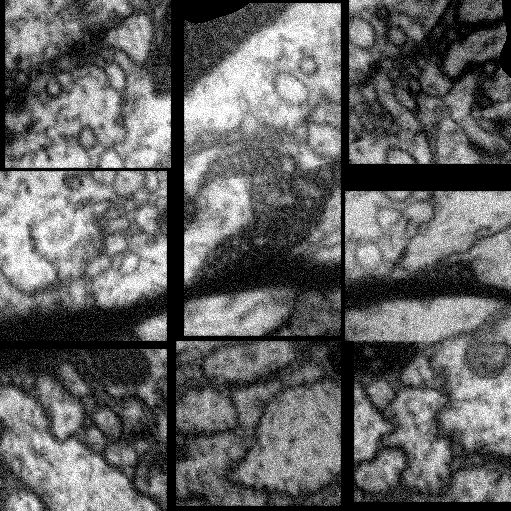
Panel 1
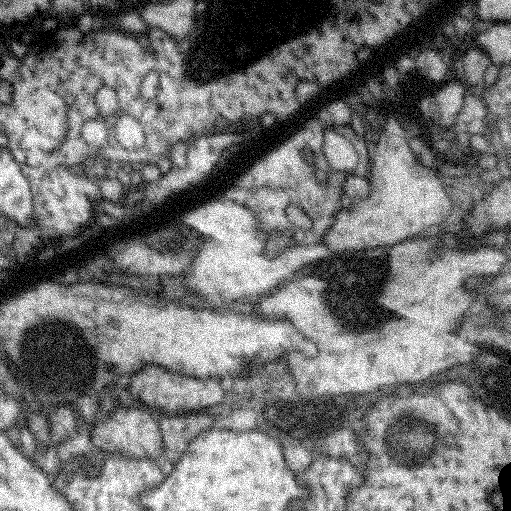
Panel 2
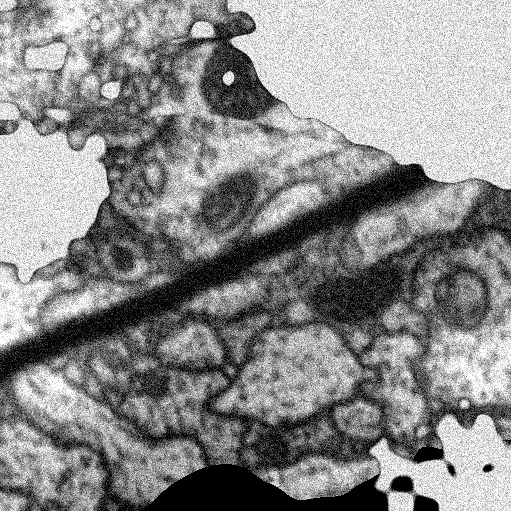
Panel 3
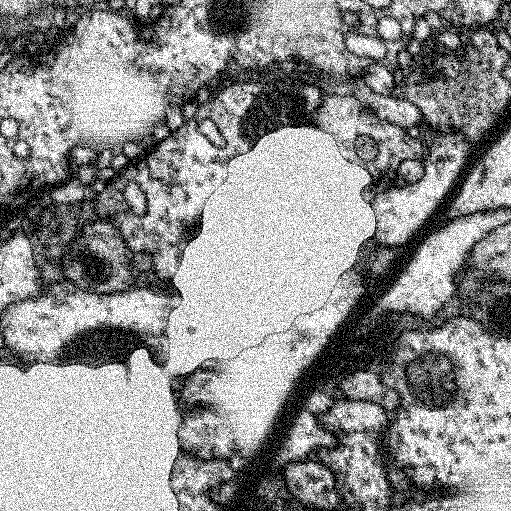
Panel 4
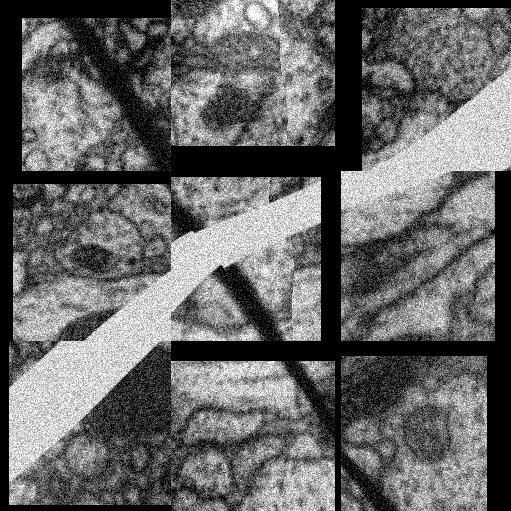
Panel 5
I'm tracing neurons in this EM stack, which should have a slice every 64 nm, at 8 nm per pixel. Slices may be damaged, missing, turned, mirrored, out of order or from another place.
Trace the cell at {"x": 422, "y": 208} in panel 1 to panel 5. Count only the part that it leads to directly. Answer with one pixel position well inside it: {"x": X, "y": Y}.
{"x": 387, "y": 130}

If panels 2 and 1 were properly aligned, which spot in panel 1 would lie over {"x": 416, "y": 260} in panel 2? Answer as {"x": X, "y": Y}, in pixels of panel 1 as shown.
{"x": 489, "y": 262}

